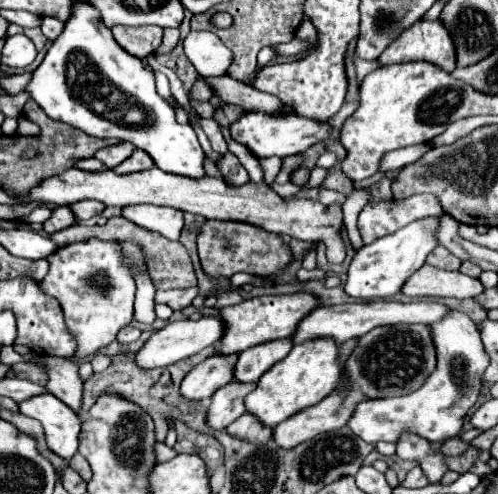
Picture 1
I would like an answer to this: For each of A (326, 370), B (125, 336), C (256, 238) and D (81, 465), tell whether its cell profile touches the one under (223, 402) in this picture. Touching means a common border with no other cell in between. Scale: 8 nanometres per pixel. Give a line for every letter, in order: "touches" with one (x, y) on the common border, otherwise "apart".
A: touches (246, 395)
B: apart
C: apart
D: apart

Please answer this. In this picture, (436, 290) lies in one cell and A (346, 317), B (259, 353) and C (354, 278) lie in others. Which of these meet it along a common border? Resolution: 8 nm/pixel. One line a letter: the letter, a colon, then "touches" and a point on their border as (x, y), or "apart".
A: touches (424, 298)
B: apart
C: touches (410, 276)

